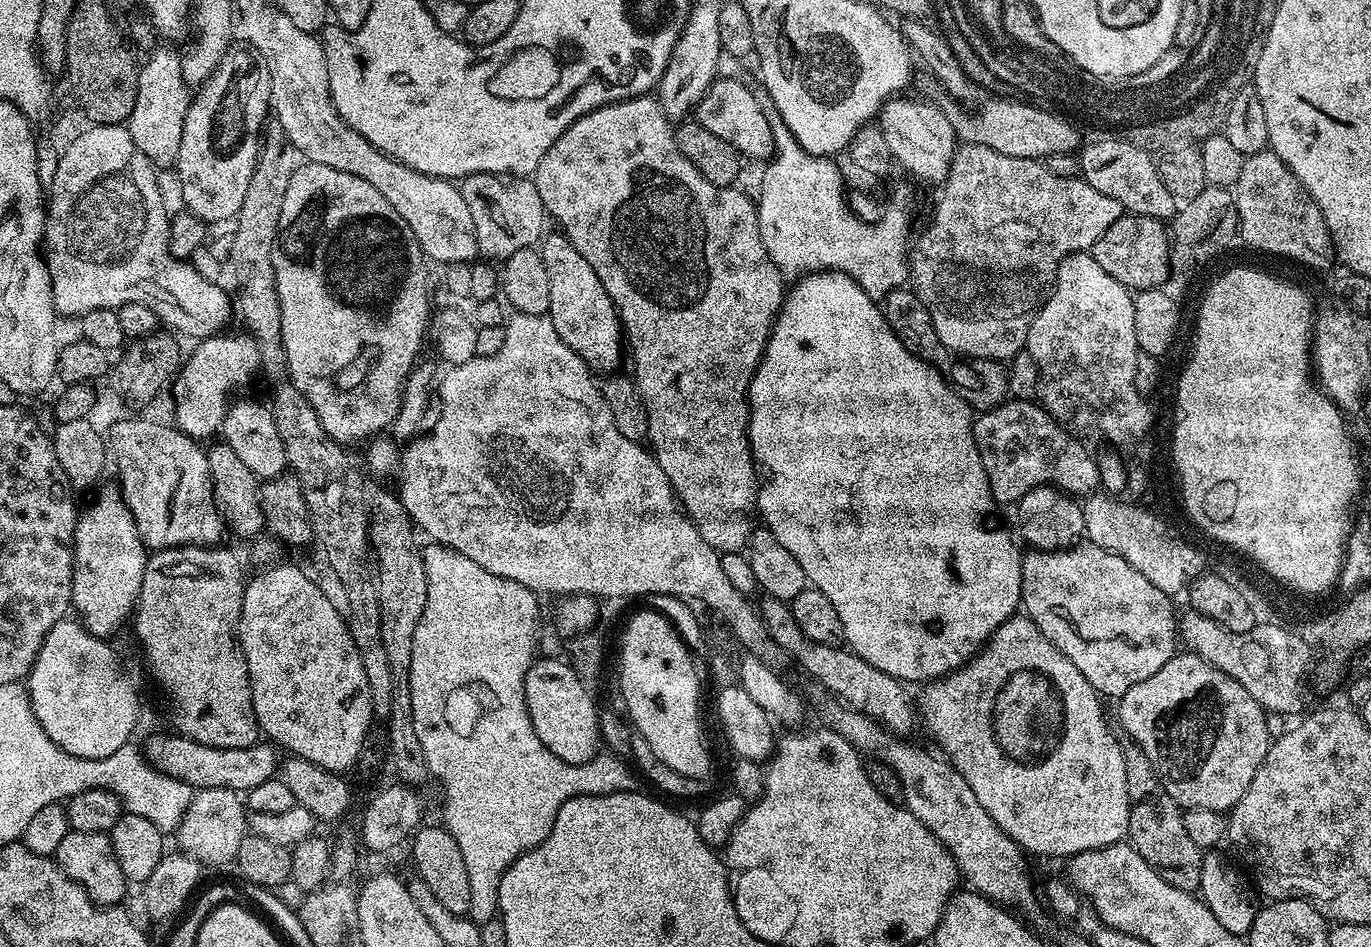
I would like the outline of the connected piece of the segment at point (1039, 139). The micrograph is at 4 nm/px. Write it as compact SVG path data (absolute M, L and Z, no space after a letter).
M992 98L989 101L989 104L982 105L977 112L963 112L960 109L963 107L960 106L948 112L956 135L963 143L990 146L990 150L998 150L998 154L1010 154L1010 158L1038 161L1052 155L1072 154L1081 147L1081 129L1071 119L1055 111L1047 112L1040 108L1044 106L1037 106L1032 102L1024 104L1023 99Z

